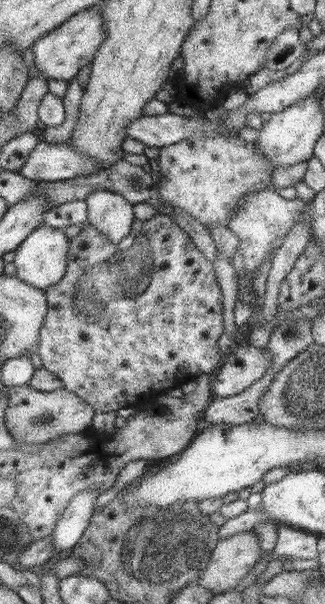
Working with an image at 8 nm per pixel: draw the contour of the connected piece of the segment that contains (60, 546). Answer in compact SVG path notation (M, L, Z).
M82 490L70 500L53 529L53 542L57 547L55 553L73 549L77 545L95 512L98 497L94 490Z

